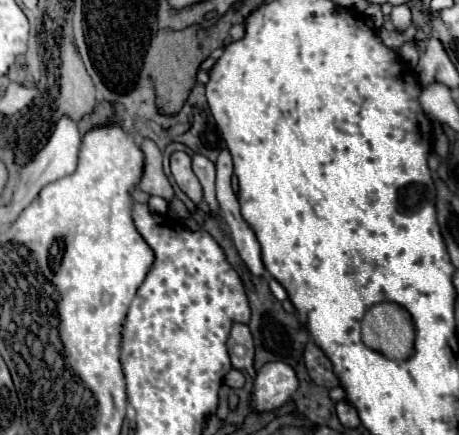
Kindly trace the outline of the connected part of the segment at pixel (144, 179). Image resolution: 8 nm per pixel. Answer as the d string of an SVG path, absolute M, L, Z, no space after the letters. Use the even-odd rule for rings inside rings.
M143 139L139 143L139 147L145 155L145 165L143 165L143 175L141 175L141 181L139 181L139 189L149 193L149 195L159 195L159 197L165 197L167 201L171 201L173 199L173 187L163 173L159 147L151 139Z

